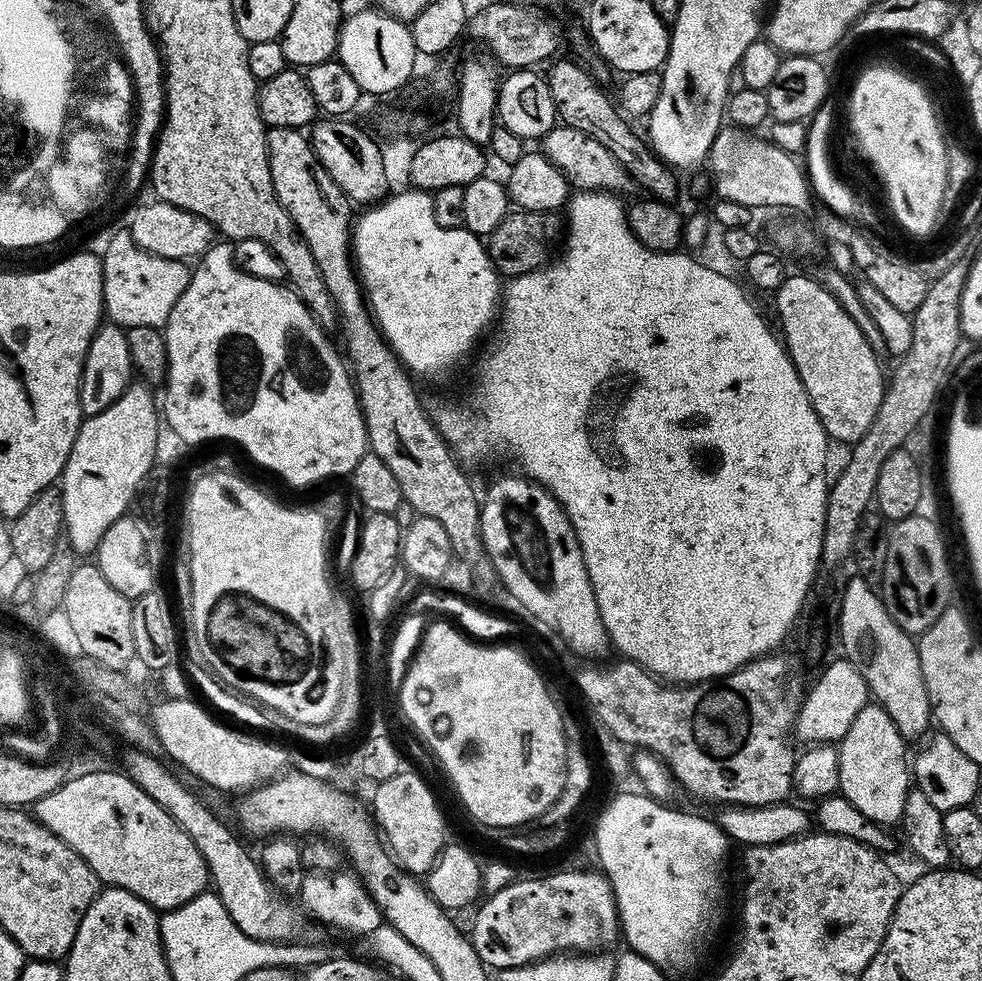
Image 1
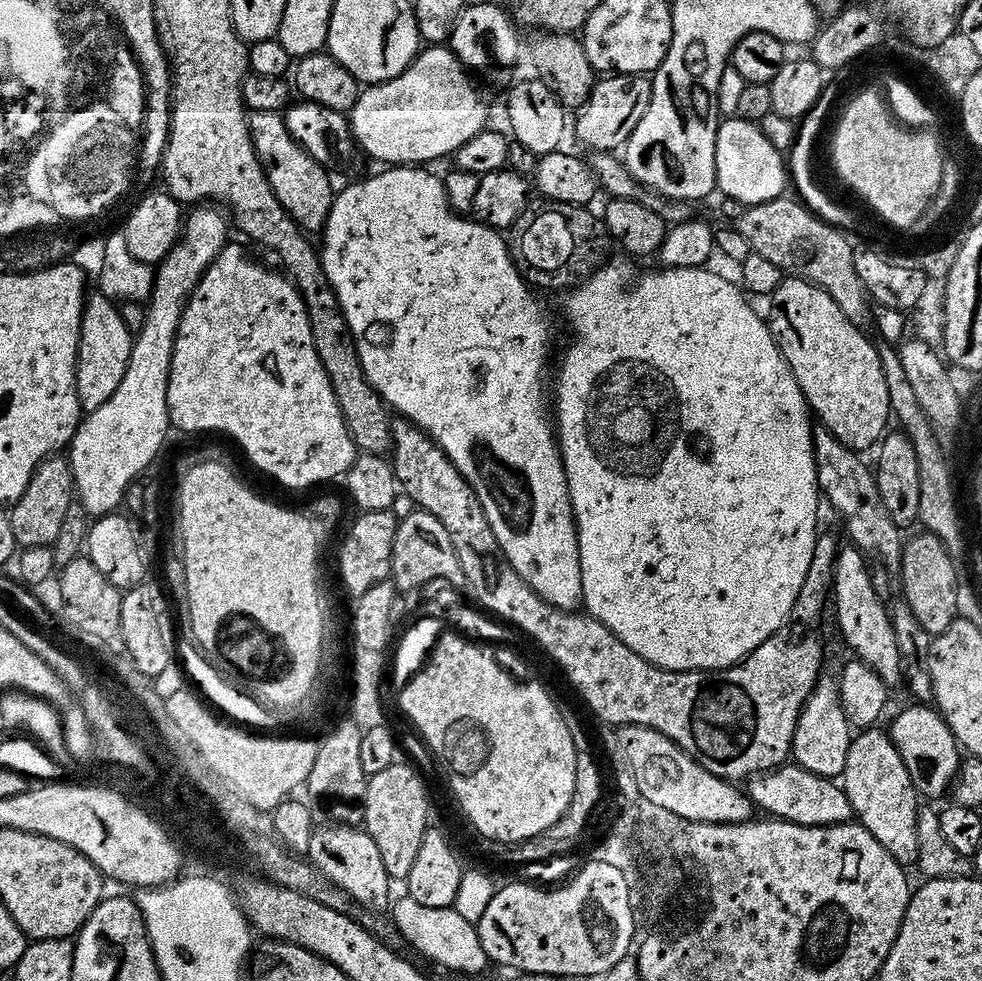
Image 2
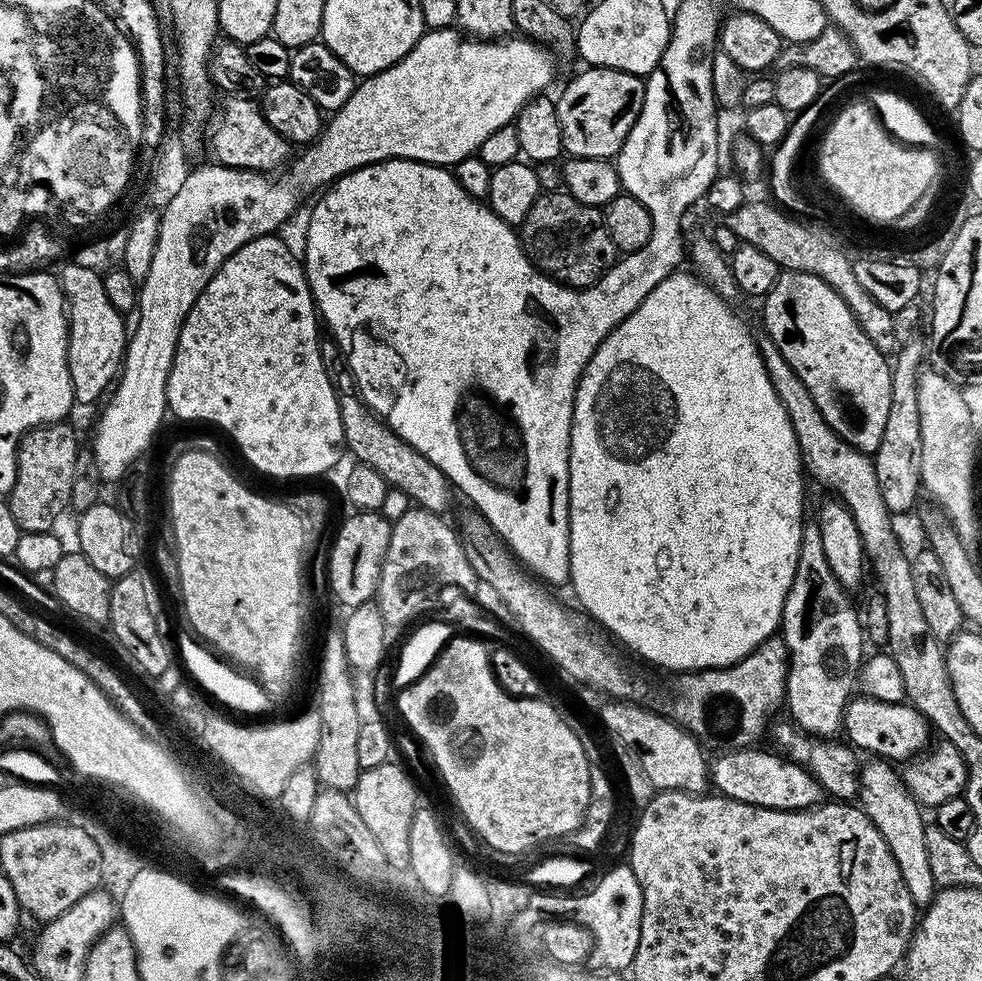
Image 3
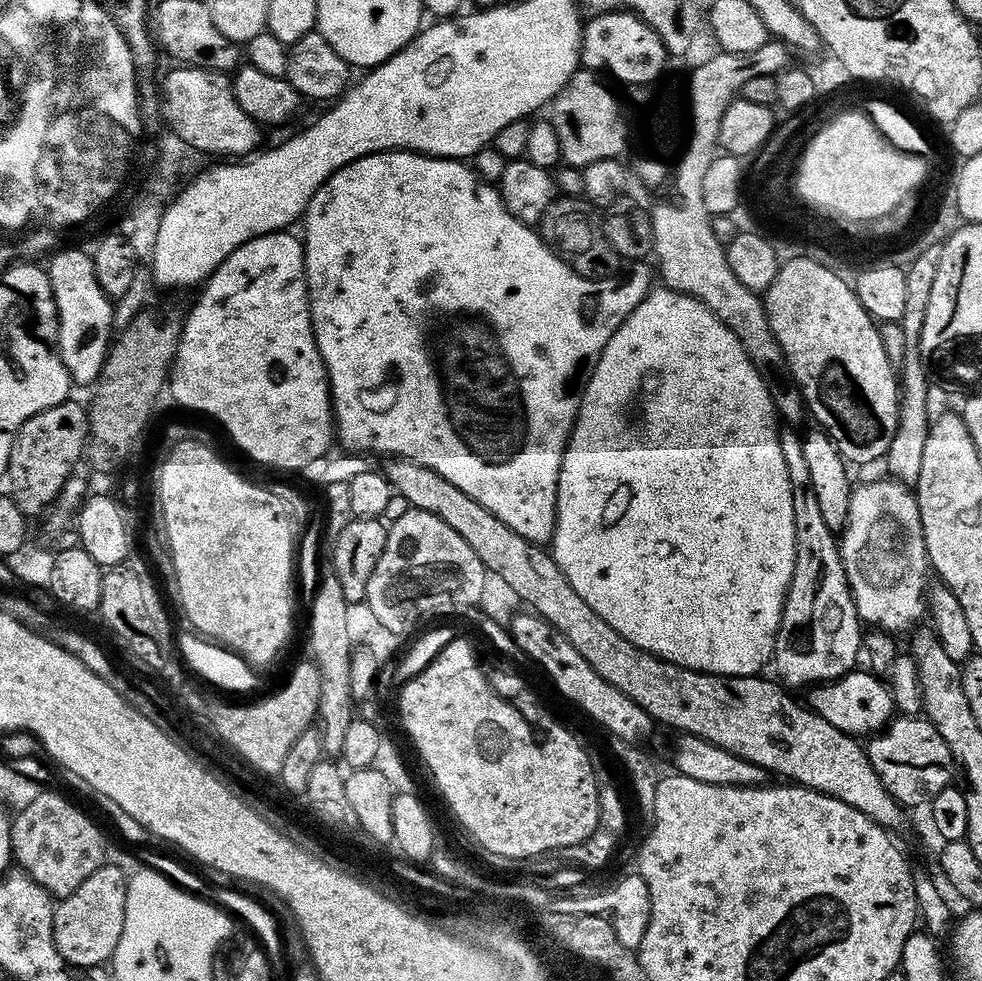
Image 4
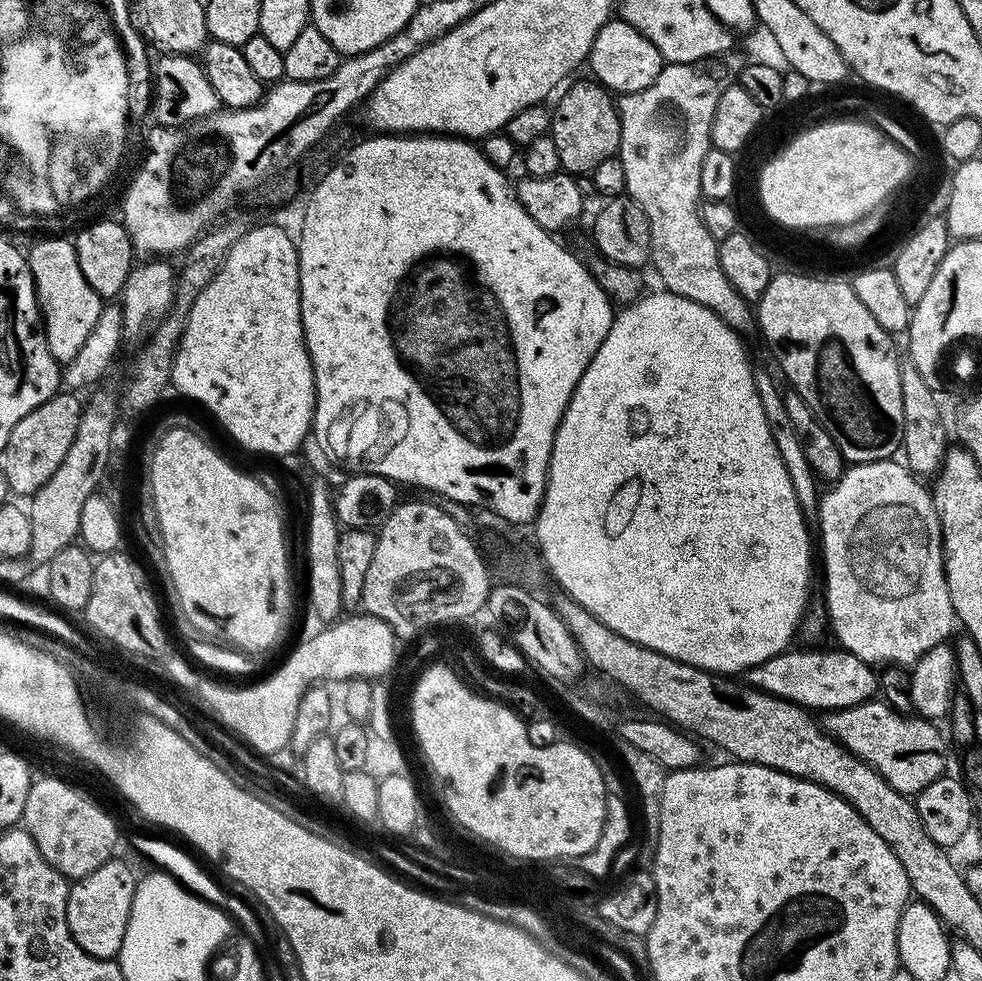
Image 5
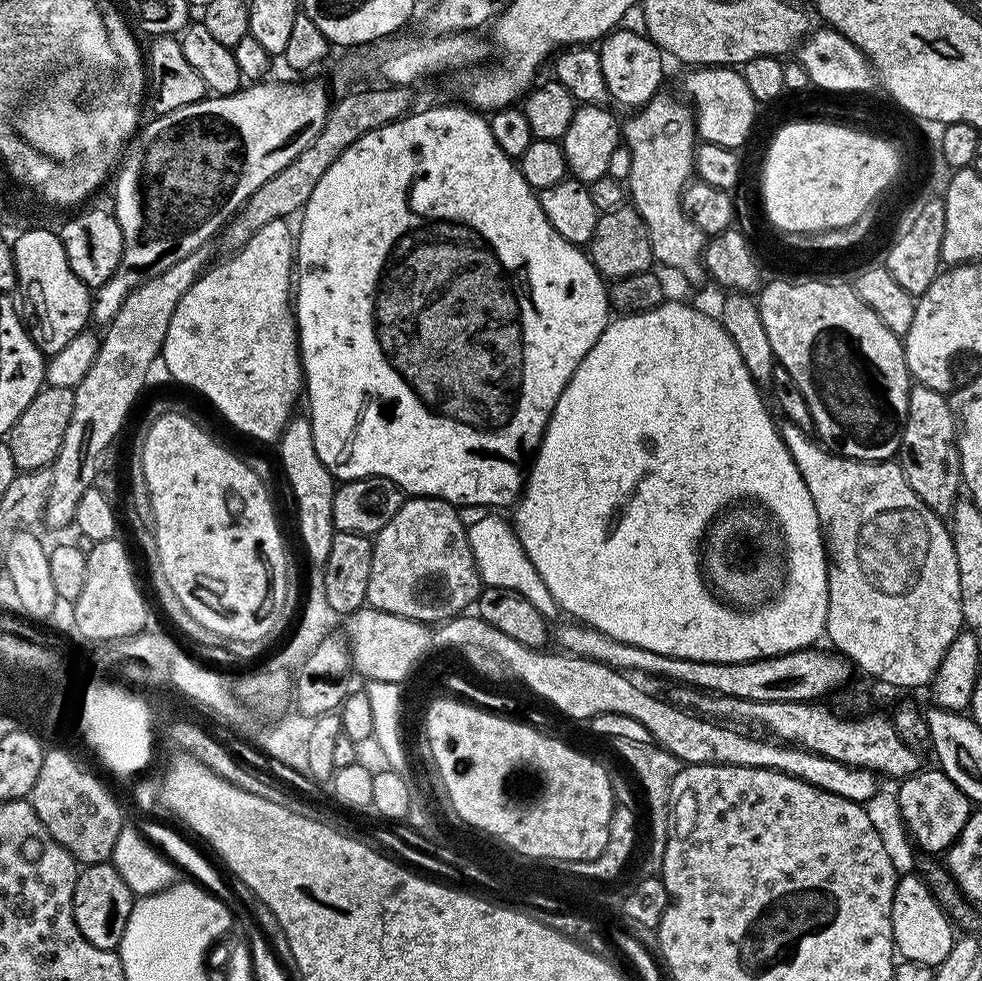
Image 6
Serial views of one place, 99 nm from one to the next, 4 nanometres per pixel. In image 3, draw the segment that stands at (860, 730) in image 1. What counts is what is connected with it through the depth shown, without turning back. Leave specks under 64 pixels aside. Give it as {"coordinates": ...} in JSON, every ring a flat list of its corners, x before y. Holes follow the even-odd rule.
{"coordinates":[[883,758,869,761,860,770,859,807,863,808,870,822,874,822,878,834,886,838,886,846,890,846,890,854,894,854,894,862,898,862,902,882,906,882,906,890,910,890,910,898,916,903,917,909,923,910,938,891,934,874,930,874,930,857,926,855,925,813,904,785,903,775,897,769,895,772,892,769,895,767,889,761]]}

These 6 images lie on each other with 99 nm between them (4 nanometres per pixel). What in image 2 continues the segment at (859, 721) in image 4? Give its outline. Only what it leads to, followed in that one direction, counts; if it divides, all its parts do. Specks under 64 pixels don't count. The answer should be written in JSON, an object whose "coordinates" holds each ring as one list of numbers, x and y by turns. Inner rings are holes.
{"coordinates":[[912,702,909,708,902,709,893,718,892,725,887,725,886,731,891,736,898,754,902,754,902,762,906,762,906,770,921,797,929,796,930,799,936,800,943,792,945,795,951,789,956,771,960,768,962,749,957,744,950,726,935,707,924,702]]}

